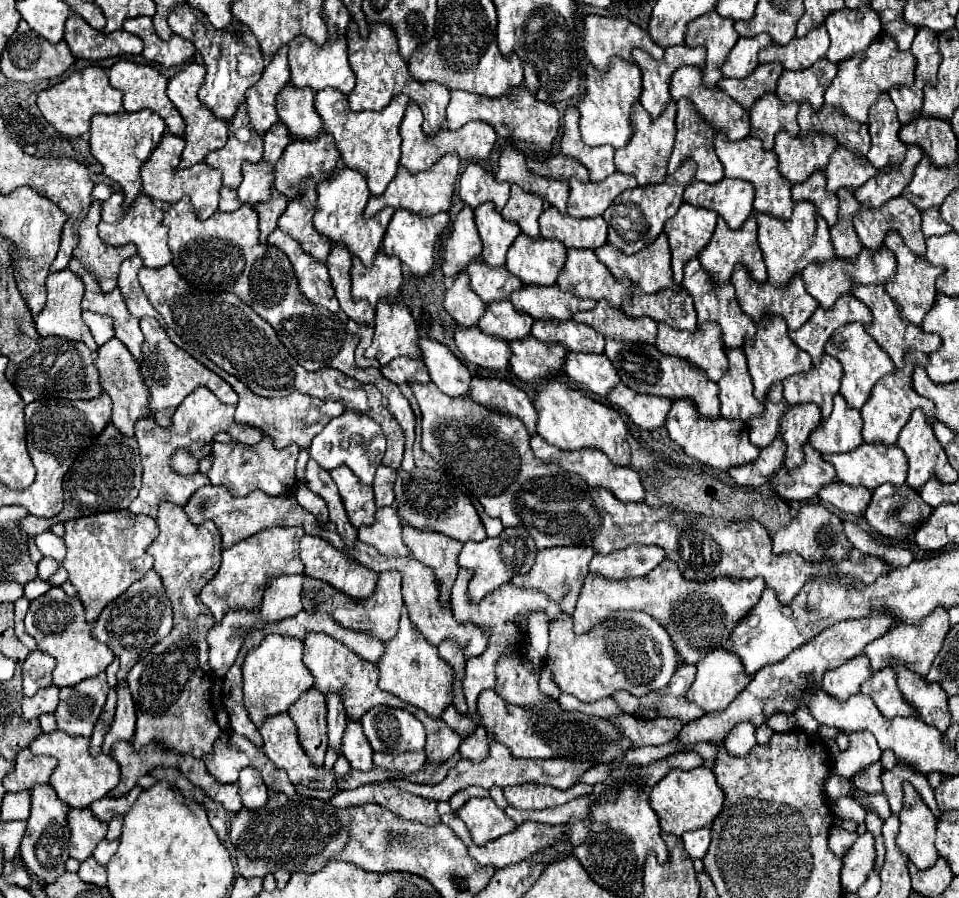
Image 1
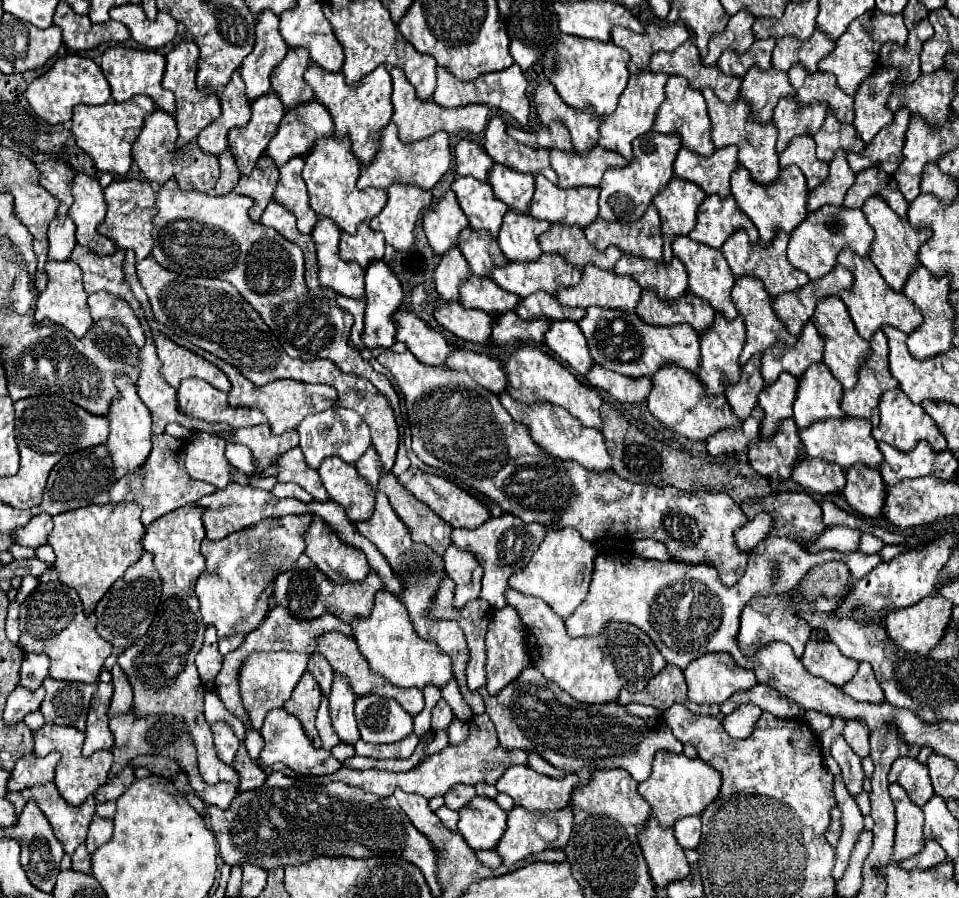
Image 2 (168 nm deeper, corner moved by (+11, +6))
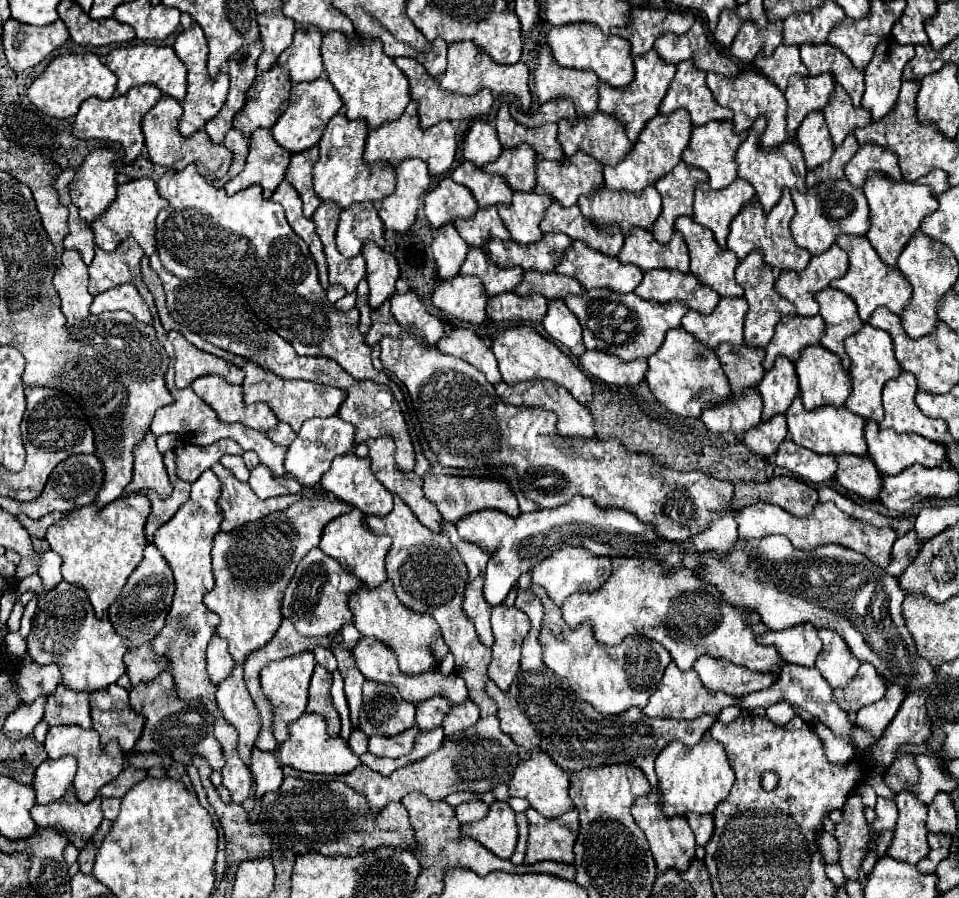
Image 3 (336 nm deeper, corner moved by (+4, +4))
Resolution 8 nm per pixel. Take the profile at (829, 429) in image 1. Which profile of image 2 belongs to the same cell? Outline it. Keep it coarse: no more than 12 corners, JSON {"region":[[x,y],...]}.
{"region":[[812,364],[798,382],[794,422],[844,418],[842,384],[826,364]]}

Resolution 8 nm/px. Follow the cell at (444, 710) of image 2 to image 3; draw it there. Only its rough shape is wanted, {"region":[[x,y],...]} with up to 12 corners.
{"region":[[429,698],[417,704],[419,730],[439,728],[451,702]]}

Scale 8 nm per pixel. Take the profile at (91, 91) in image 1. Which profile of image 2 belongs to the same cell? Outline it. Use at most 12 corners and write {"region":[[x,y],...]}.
{"region":[[68,54],[26,88],[48,124],[78,104],[106,104],[110,86],[94,60]]}

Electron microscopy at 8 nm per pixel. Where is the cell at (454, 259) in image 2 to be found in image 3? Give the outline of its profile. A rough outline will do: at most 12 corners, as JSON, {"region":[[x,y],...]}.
{"region":[[453,224],[433,230],[439,278],[459,274],[469,246]]}

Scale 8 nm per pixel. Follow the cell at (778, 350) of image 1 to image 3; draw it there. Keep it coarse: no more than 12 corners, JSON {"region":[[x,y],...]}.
{"region":[[753,250],[735,270],[745,288],[745,342],[767,346],[795,306],[773,288],[773,268]]}

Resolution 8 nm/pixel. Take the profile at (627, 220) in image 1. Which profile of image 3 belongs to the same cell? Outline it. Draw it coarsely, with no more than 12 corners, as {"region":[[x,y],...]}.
{"region":[[687,110],[653,116],[631,154],[603,168],[611,190],[639,192],[681,162]]}

